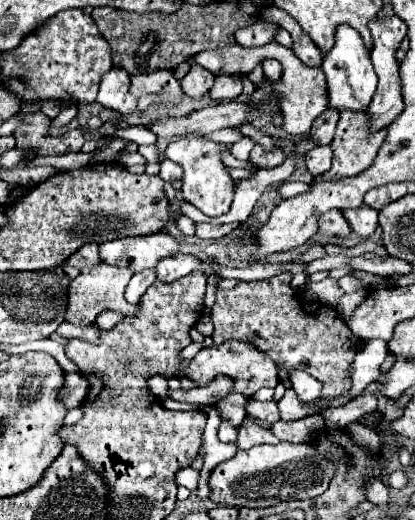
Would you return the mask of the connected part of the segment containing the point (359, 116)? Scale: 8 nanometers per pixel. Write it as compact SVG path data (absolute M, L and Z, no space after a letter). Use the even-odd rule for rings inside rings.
M342 108L340 120L336 126L336 134L334 134L334 140L330 144L334 150L334 162L332 162L332 168L324 176L326 178L342 178L342 176L356 176L356 174L364 172L374 162L386 134L388 134L386 128L376 130L376 132L370 130L370 114L366 110L354 112L354 110Z

